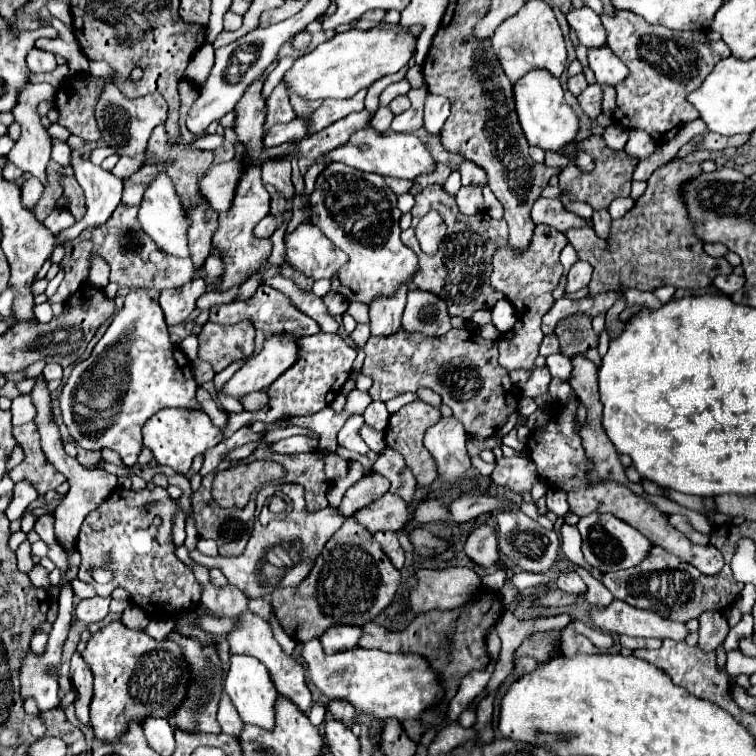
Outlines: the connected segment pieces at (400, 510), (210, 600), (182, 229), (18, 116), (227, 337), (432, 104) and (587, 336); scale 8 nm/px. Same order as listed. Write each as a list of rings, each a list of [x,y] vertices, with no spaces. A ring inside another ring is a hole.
[[[385,493],[381,499],[353,513],[353,519],[361,523],[369,533],[397,531],[407,525],[407,503],[393,493]]]
[[[195,565],[193,567],[195,579],[199,579],[201,585],[201,607],[209,611],[211,617],[235,617],[239,611],[247,609],[247,597],[231,585],[217,587],[209,581],[207,567]]]
[[[159,173],[153,177],[153,181],[147,185],[145,189],[145,195],[143,195],[143,201],[139,205],[139,225],[141,229],[155,241],[155,245],[171,255],[177,255],[177,257],[189,257],[189,249],[187,249],[187,227],[189,227],[189,219],[183,215],[183,209],[181,209],[181,203],[179,203],[179,197],[175,195],[175,189],[173,189],[173,183],[171,179],[165,175],[165,173]]]
[[[29,83],[23,89],[23,95],[19,95],[19,107],[15,107],[15,111],[13,111],[15,121],[21,125],[21,137],[15,143],[15,147],[9,151],[9,161],[15,163],[21,171],[27,171],[33,177],[37,177],[43,185],[47,185],[47,163],[51,161],[53,139],[49,137],[49,133],[41,125],[41,117],[37,113],[37,103],[39,101],[51,101],[53,95],[55,95],[55,91],[57,89],[51,87],[49,83]]]
[[[245,319],[235,325],[207,321],[199,335],[197,359],[211,363],[213,371],[223,371],[231,361],[251,357],[255,351],[255,325]]]
[[[427,91],[425,97],[425,129],[429,133],[439,133],[449,115],[449,101],[441,95]]]
[[[569,315],[567,319],[561,319],[555,327],[555,333],[561,343],[561,353],[567,357],[597,347],[599,339],[591,327],[591,319],[585,315]]]

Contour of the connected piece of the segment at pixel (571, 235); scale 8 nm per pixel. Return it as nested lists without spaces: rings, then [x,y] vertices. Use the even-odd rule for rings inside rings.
[[[673,159],[649,177],[647,191],[635,201],[633,209],[625,217],[613,221],[607,239],[599,237],[589,227],[565,233],[569,243],[575,247],[577,257],[593,265],[589,295],[629,287],[655,291],[661,285],[673,285],[675,289],[703,289],[709,287],[717,275],[733,273],[733,267],[723,257],[713,259],[703,251],[703,243],[695,237],[693,223],[677,195],[683,181],[699,173],[699,163]]]

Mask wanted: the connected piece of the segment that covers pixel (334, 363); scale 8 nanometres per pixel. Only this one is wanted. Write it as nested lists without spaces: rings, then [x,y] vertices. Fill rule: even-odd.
[[[319,333],[311,337],[301,337],[299,339],[299,359],[279,377],[275,383],[267,389],[271,395],[267,407],[259,411],[243,411],[243,413],[227,413],[227,425],[223,429],[223,439],[233,435],[237,429],[251,425],[255,421],[263,423],[273,423],[283,417],[295,417],[295,415],[313,415],[327,405],[339,395],[343,389],[343,383],[351,375],[351,365],[355,361],[357,353],[347,347],[337,335],[331,333]]]

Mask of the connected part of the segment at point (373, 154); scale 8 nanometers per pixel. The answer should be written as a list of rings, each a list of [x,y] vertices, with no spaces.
[[[357,131],[341,147],[327,151],[325,157],[329,157],[331,161],[351,165],[365,173],[377,173],[381,177],[401,177],[401,179],[415,179],[421,173],[431,173],[433,165],[435,165],[429,151],[425,149],[425,145],[415,135],[409,135],[409,133]]]

